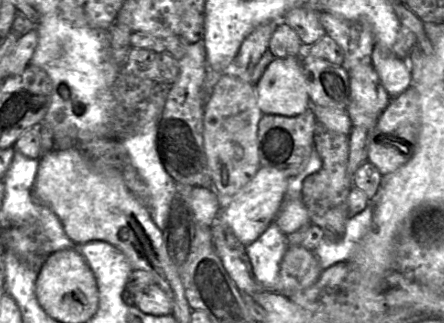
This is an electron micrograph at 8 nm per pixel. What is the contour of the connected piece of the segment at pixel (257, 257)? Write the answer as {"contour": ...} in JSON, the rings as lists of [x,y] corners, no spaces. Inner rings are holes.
{"contour":[[[273,222],[245,251],[262,290],[280,292],[280,264],[289,249],[287,236]]]}

